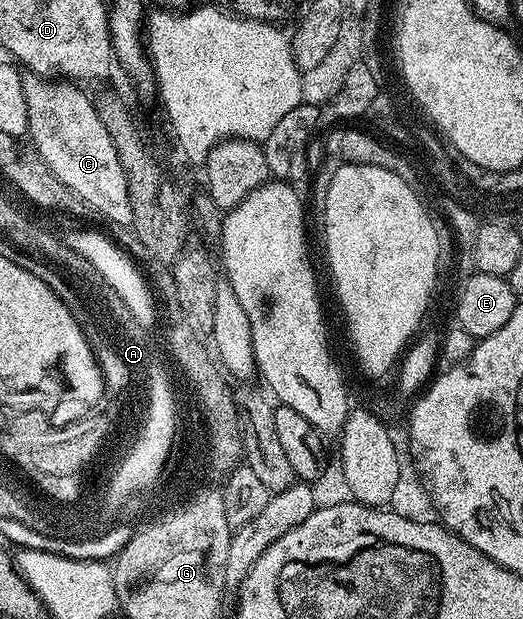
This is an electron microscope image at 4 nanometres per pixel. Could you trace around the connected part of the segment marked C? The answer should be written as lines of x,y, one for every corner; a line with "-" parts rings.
34,72
23,76
24,99
28,103
28,141
31,141
33,152
46,166
68,187
79,202
91,205
102,217
107,217
114,225
129,226
132,222
132,199
128,199
128,183
124,179
124,167
120,167
120,159
116,155
116,147
112,147
112,139
98,118
95,102
90,101
77,84
66,79
47,79

